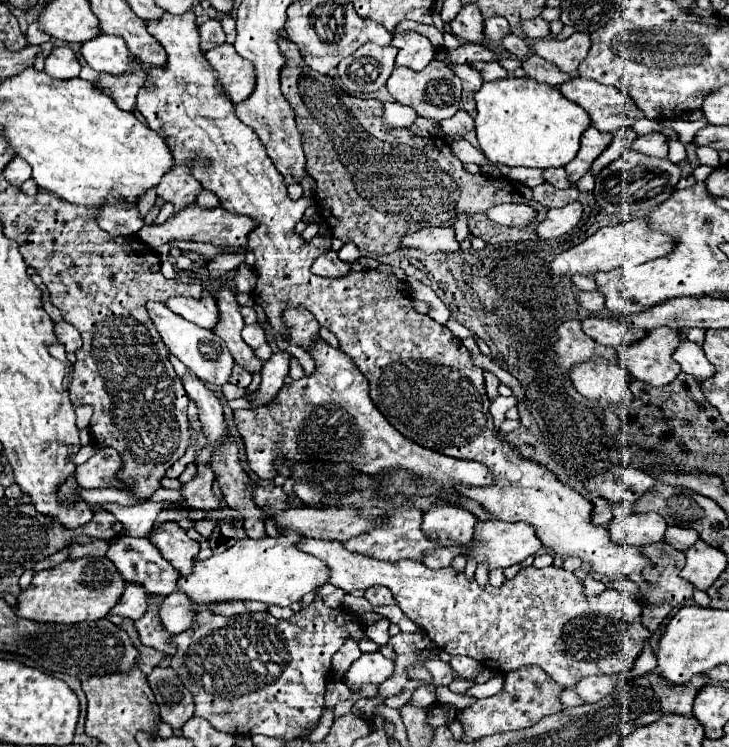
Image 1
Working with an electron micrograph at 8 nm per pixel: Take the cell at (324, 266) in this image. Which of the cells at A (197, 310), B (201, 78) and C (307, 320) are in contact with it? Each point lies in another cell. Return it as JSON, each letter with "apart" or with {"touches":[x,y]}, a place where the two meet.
{"A":"apart","B":{"touches":[322,276]},"C":"apart"}

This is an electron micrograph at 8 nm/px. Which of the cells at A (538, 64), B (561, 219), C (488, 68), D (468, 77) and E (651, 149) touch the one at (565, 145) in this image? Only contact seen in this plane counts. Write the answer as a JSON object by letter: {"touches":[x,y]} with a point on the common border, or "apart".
{"A":{"touches":[541,81]},"B":"apart","C":{"touches":[496,79]},"D":{"touches":[474,94]},"E":"apart"}

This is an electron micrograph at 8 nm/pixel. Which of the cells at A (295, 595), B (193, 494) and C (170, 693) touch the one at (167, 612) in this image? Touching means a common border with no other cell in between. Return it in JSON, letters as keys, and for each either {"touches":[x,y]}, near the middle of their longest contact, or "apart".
{"A":{"touches":[188,597]},"B":"apart","C":"apart"}

